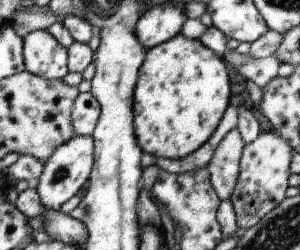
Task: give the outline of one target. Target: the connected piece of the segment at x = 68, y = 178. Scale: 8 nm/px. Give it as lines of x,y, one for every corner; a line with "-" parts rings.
92,135
73,137
65,144
58,146
44,162
43,172
34,181
40,201
50,211
60,210
61,206
77,194
83,184
89,180
94,163
94,140

